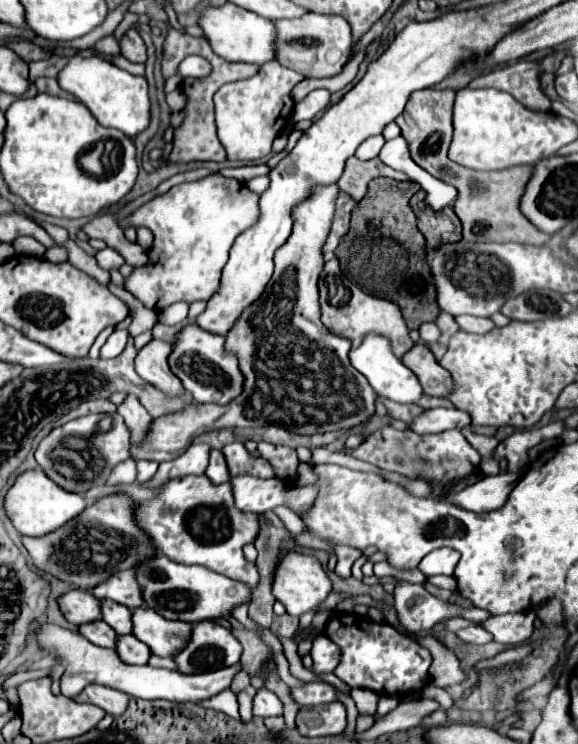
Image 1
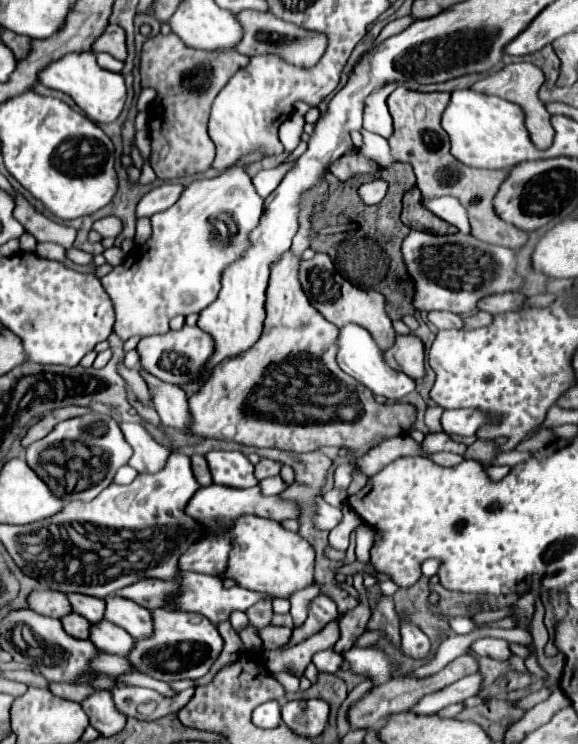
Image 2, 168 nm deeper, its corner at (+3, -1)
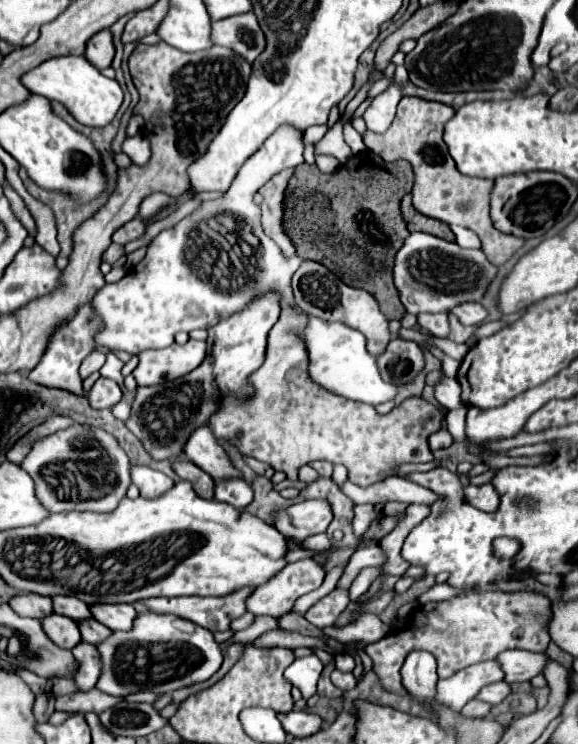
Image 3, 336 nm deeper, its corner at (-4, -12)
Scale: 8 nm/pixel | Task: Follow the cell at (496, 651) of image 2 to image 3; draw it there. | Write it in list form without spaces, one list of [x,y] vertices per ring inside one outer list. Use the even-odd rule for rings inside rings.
[[[507,650],[497,656],[503,672],[505,682],[527,682],[537,674],[543,674],[549,656],[543,652],[527,652],[527,650]]]

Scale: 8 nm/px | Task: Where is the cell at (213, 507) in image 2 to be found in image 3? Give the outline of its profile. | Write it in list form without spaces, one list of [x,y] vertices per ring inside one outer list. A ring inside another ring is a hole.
[[[305,500],[279,512],[275,518],[275,526],[283,536],[301,540],[325,532],[333,520],[333,512],[325,500]]]

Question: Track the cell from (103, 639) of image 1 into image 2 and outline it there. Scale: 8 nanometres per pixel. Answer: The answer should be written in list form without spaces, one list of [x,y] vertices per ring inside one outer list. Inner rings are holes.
[[[70,613],[66,619],[62,619],[62,625],[66,633],[70,633],[76,639],[88,639],[90,637],[90,623],[80,617],[78,613]]]

